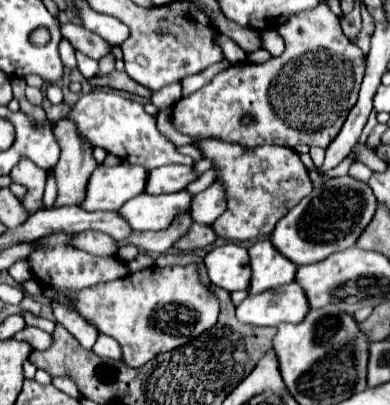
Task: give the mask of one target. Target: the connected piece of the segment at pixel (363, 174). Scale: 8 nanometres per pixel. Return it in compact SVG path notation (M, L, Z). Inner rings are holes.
M353 163L349 167L349 175L355 177L355 179L359 179L359 181L367 181L371 177L371 169L367 165L363 165L363 163Z

